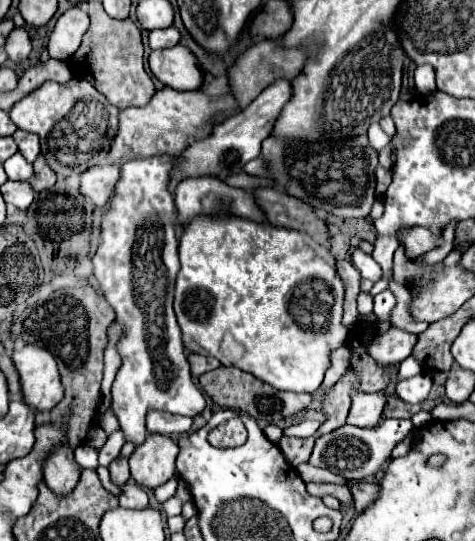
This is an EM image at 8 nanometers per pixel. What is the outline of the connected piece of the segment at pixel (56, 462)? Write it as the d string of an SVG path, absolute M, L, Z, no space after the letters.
M64 440L44 460L44 482L56 494L68 494L68 490L76 486L78 478L80 478L80 472L78 472L78 466L74 462L72 448Z

